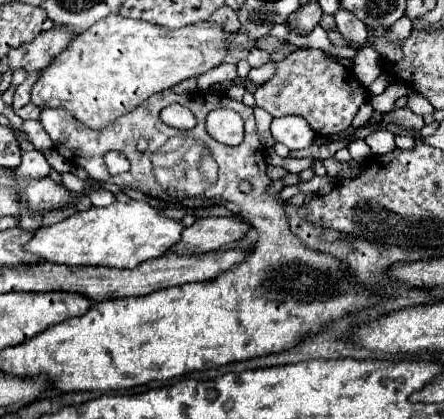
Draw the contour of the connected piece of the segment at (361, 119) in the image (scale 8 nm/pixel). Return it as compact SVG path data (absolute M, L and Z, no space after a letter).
M363 104L363 108L359 108L359 112L357 112L357 116L355 116L355 120L353 120L353 128L361 128L361 126L365 126L365 124L369 124L369 120L373 118L373 108L369 106L369 104Z

